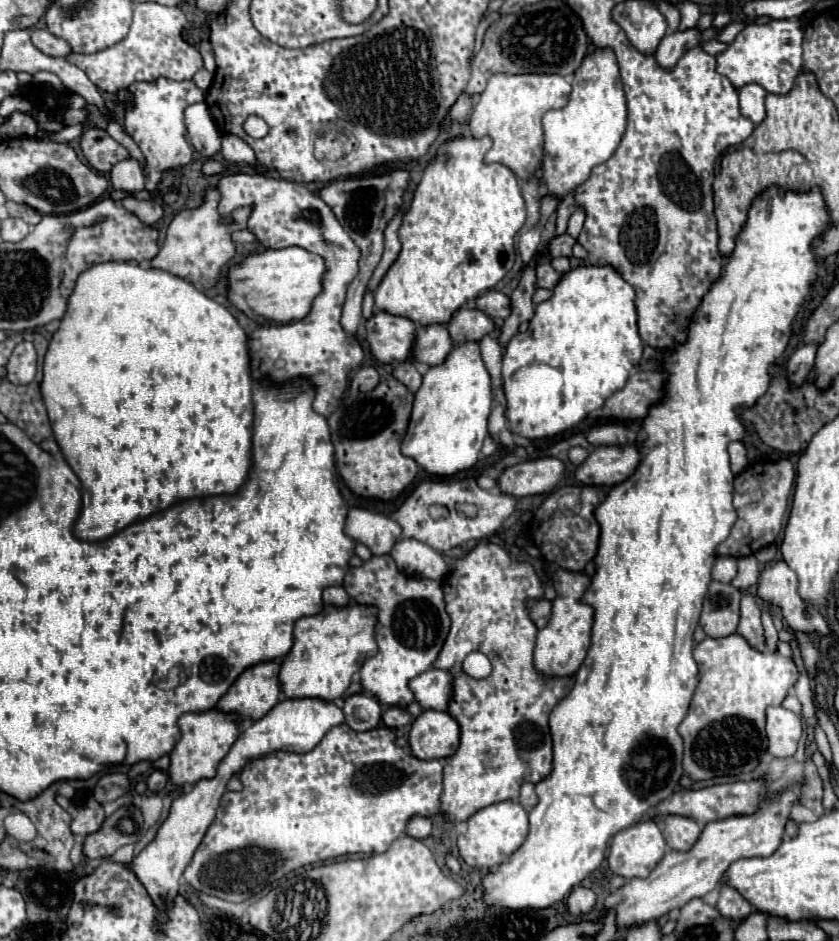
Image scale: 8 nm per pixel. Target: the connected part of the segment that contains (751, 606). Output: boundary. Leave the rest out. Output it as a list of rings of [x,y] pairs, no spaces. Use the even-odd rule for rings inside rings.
[[[743,595],[741,599],[741,621],[737,627],[737,633],[755,649],[765,651],[765,635],[761,625],[761,611],[757,605],[757,599],[753,595]]]

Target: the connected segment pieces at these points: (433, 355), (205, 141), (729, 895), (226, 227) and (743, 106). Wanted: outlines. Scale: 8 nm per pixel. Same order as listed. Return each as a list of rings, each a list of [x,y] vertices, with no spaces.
[[[427,325],[417,327],[417,341],[415,341],[415,359],[429,365],[439,365],[447,359],[453,349],[451,335],[445,325]]]
[[[195,103],[185,111],[185,125],[189,141],[197,153],[205,159],[211,159],[221,149],[221,133],[207,109],[205,103]]]
[[[723,883],[721,885],[721,897],[719,897],[719,903],[717,903],[717,911],[731,921],[741,921],[753,911],[753,907],[735,889],[731,889]]]
[[[216,186],[205,190],[203,203],[197,209],[183,209],[175,215],[175,219],[167,227],[165,243],[157,257],[151,261],[155,269],[163,269],[167,273],[179,275],[191,283],[197,283],[201,287],[215,287],[221,277],[221,269],[233,259],[237,245],[231,239],[235,231],[247,229],[247,219],[251,215],[251,207],[239,207],[231,213],[233,221],[225,223],[223,217],[217,211],[220,193]]]
[[[749,83],[739,89],[739,109],[755,125],[759,125],[765,119],[765,97],[767,91],[757,83]]]

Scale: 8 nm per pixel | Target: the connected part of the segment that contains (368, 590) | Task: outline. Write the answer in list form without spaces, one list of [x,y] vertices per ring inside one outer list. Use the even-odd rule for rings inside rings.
[[[389,555],[371,557],[361,567],[353,567],[345,575],[345,591],[355,603],[377,607],[375,641],[379,651],[367,659],[359,671],[361,685],[383,705],[407,707],[413,701],[409,679],[431,669],[445,637],[449,633],[449,615],[445,611],[441,583],[425,577],[405,575],[397,571]]]

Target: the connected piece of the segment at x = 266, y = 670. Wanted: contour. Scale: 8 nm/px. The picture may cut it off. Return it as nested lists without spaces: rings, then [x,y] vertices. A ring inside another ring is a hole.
[[[265,661],[249,667],[231,685],[227,695],[223,695],[223,699],[217,703],[217,709],[223,713],[237,713],[241,721],[261,719],[279,701],[281,687],[277,675],[277,661]]]

